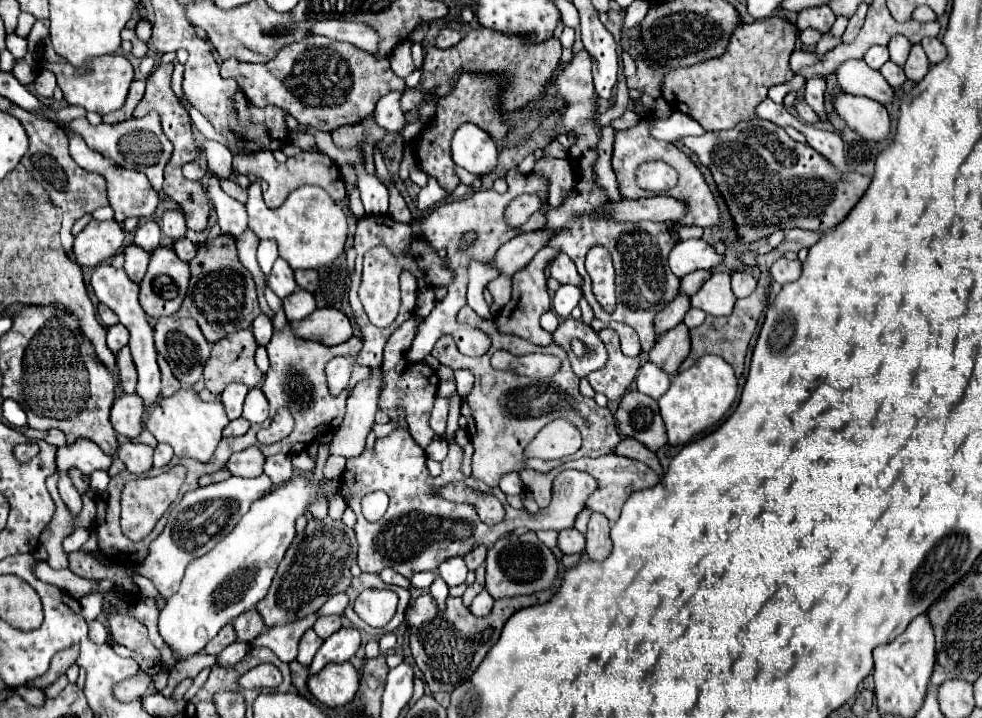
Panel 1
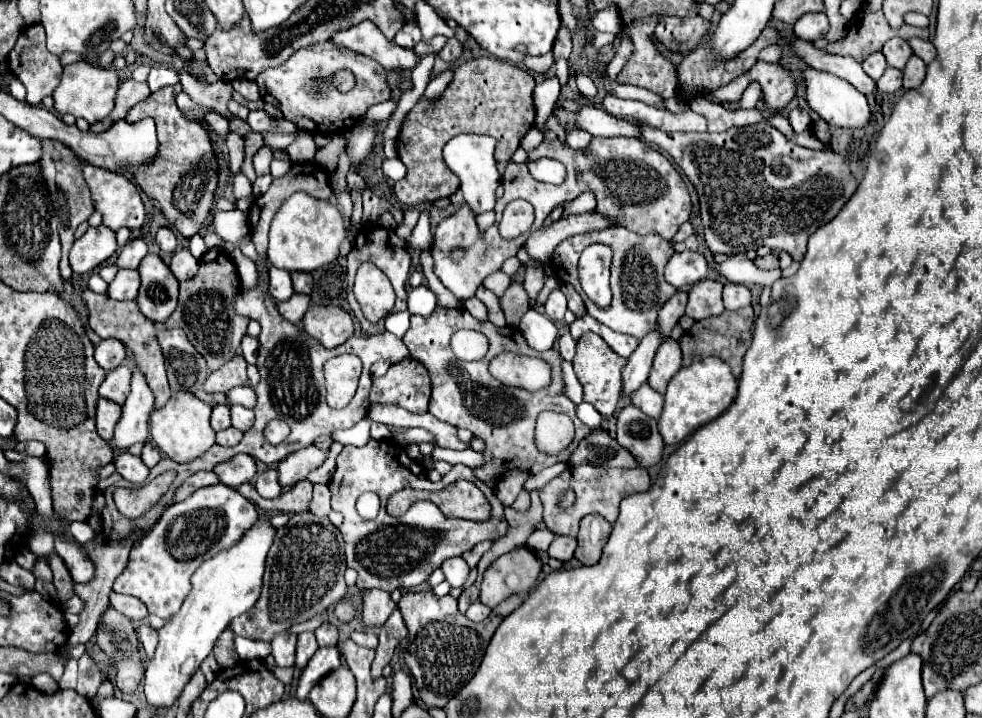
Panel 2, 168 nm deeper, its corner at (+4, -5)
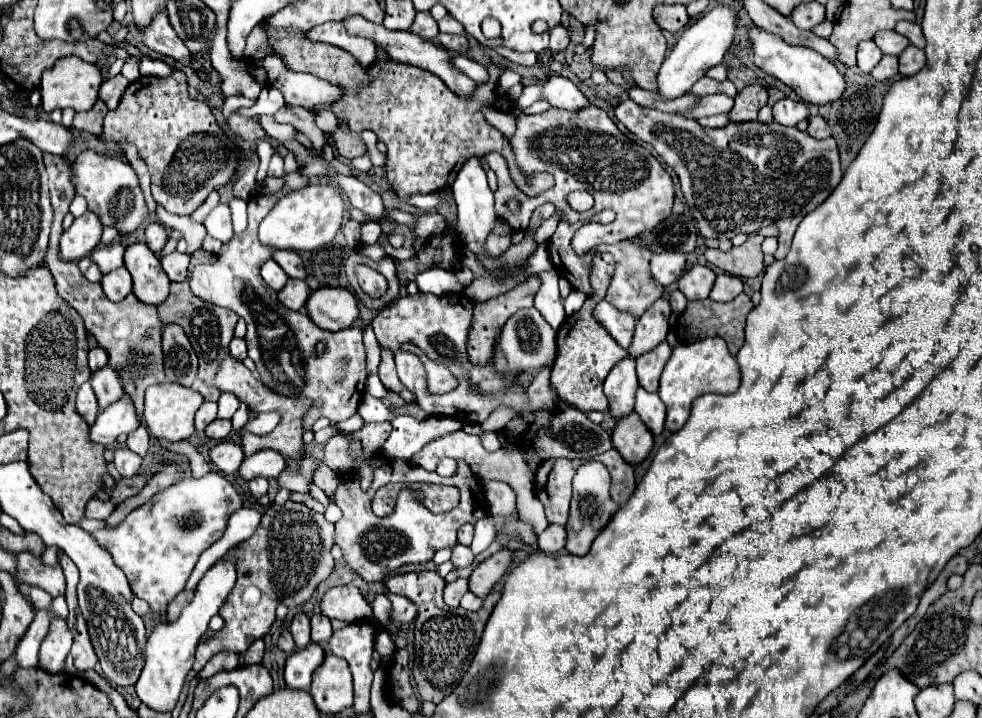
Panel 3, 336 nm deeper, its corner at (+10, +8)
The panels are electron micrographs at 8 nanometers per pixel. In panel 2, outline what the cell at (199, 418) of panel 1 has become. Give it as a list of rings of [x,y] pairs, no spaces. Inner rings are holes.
[[[173,393],[161,409],[155,409],[151,413],[149,429],[151,439],[157,443],[161,453],[175,459],[177,463],[191,463],[215,445],[215,431],[211,427],[211,407],[205,401],[197,399],[193,393]]]

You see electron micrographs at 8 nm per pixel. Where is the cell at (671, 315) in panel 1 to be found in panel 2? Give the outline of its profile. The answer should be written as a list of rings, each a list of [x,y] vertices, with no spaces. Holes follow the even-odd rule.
[[[659,327],[649,331],[649,335],[645,335],[639,341],[637,349],[629,357],[629,363],[627,363],[625,371],[623,371],[623,393],[625,395],[631,395],[633,391],[637,391],[637,387],[641,383],[647,381],[647,375],[651,371],[651,363],[653,363],[655,351],[661,345],[661,341],[663,341],[663,335],[661,335]]]

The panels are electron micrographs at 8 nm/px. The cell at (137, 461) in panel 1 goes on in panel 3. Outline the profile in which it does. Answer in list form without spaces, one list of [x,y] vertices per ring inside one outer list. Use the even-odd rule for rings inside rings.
[[[115,448],[115,460],[113,460],[113,464],[117,466],[117,470],[119,470],[119,474],[123,478],[135,476],[139,472],[139,468],[141,468],[141,460],[143,458],[139,454],[131,452],[129,448]]]

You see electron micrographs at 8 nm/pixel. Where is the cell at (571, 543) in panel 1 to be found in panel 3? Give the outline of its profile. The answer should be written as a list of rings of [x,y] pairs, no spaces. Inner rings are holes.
[[[549,524],[541,534],[539,534],[539,548],[545,554],[557,554],[565,548],[567,542],[567,532],[563,526],[557,524]]]

